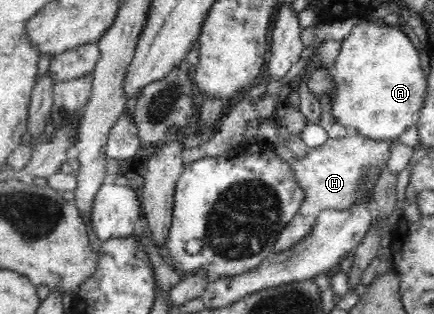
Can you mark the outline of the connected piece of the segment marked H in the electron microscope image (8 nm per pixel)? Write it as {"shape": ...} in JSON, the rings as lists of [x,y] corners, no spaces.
{"shape":[[[356,134],[354,137],[347,136],[344,139],[329,139],[321,147],[310,149],[304,156],[293,157],[286,161],[294,174],[296,184],[304,189],[304,202],[295,217],[292,217],[280,231],[272,251],[282,253],[284,249],[292,249],[304,241],[304,238],[312,233],[320,212],[327,209],[349,209],[364,193],[373,195],[375,181],[372,180],[370,185],[360,185],[360,173],[363,173],[364,169],[369,169],[376,171],[373,175],[376,177],[378,172],[385,169],[386,161],[390,157],[390,145],[390,140],[373,141],[372,138]]]}

